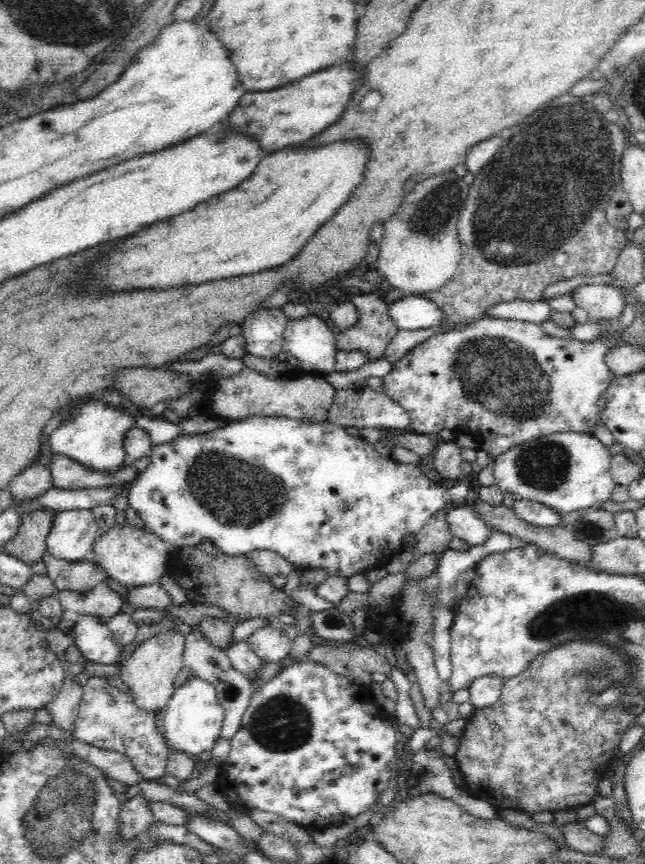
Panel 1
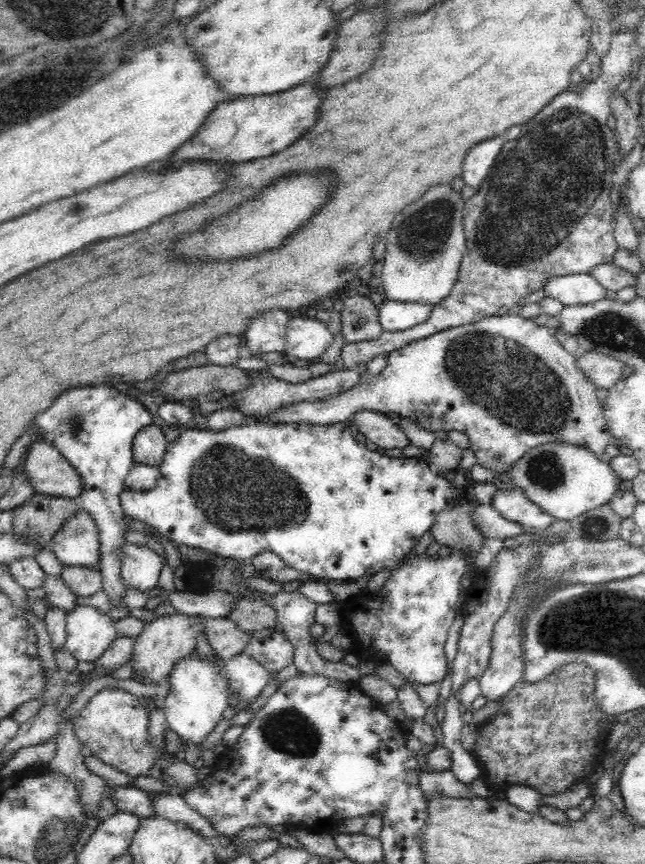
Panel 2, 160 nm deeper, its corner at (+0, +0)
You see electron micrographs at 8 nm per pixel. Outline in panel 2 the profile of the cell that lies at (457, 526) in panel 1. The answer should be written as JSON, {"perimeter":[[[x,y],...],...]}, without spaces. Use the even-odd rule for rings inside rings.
{"perimeter":[[[478,505],[473,514],[473,523],[484,537],[506,540],[530,534],[532,529],[524,528],[518,522],[506,520],[492,505]]]}

